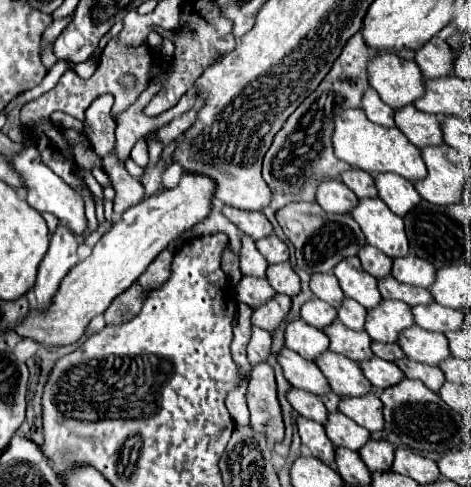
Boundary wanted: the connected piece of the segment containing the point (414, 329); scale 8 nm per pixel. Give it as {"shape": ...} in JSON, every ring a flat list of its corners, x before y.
{"shape":[[416,324,402,330,402,334,398,336,398,346,406,354,406,358,430,366,438,366,440,360,450,356,444,334,428,332]]}

